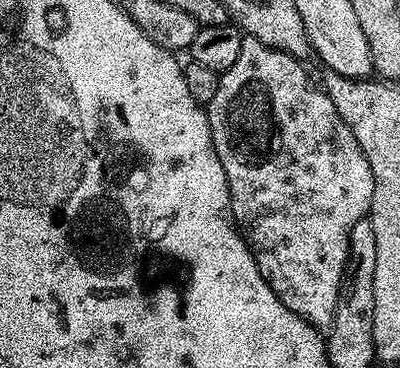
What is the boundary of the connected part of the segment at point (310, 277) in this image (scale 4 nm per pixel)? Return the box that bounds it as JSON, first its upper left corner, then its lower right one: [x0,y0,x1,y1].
[205,36,373,331]

